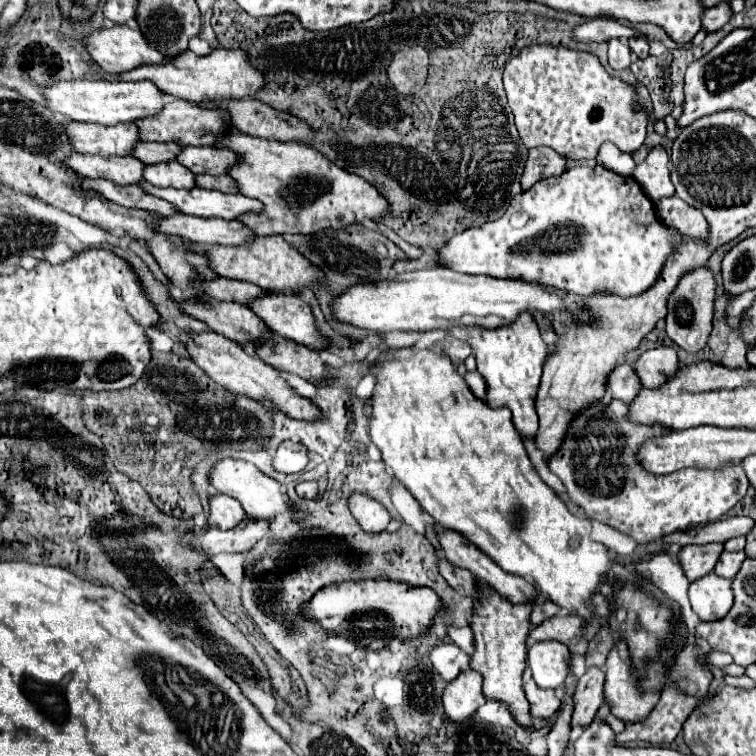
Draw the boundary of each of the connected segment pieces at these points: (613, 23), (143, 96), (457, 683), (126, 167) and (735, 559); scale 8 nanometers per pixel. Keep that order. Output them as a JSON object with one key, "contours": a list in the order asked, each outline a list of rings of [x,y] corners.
{"contours":[[[[593,18],[581,26],[577,26],[573,30],[573,36],[581,42],[609,42],[611,38],[619,38],[619,40],[629,40],[633,36],[643,36],[641,32],[619,24],[617,20],[611,18]]],[[[69,80],[59,82],[43,90],[45,104],[51,112],[59,112],[75,122],[97,122],[97,124],[121,124],[133,122],[143,116],[151,116],[163,108],[163,92],[155,84],[143,82],[107,82],[107,80]]],[[[475,670],[461,672],[453,682],[445,686],[443,706],[447,716],[455,722],[469,718],[483,704],[485,696],[481,692],[481,676]]],[[[73,152],[65,160],[67,168],[81,176],[91,178],[107,178],[115,180],[115,184],[135,184],[135,180],[143,180],[143,162],[133,156],[91,156]]],[[[723,552],[723,556],[719,558],[719,564],[715,566],[715,574],[723,578],[733,578],[739,572],[745,558],[747,558],[745,552]]]]}

